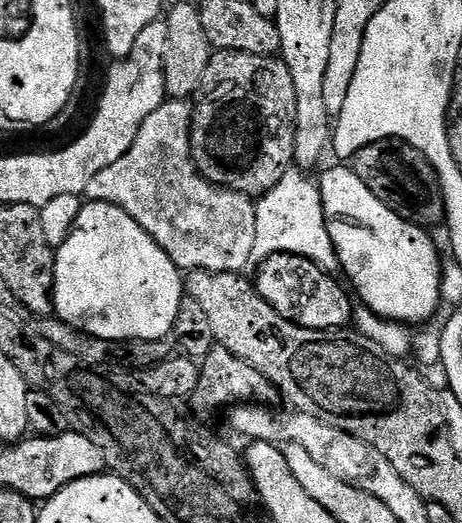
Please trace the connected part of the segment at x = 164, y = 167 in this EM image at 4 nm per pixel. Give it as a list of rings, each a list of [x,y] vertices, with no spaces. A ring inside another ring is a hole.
[[[189,115],[182,116],[178,120],[175,128],[170,128],[166,132],[166,140],[146,140],[139,139],[137,144],[131,146],[128,154],[124,158],[120,158],[120,162],[112,162],[112,166],[108,166],[108,170],[104,170],[100,174],[96,174],[96,178],[92,178],[92,182],[88,182],[84,196],[90,202],[104,202],[116,206],[120,210],[124,210],[136,222],[140,222],[142,229],[156,241],[156,243],[164,250],[164,254],[168,254],[168,258],[172,258],[172,262],[180,270],[193,270],[195,272],[237,272],[243,271],[242,267],[247,267],[252,258],[252,246],[256,242],[256,204],[249,196],[245,196],[242,192],[233,192],[227,188],[216,186],[212,182],[208,182],[198,172],[198,167],[194,165],[194,159],[190,153],[190,122]]]

